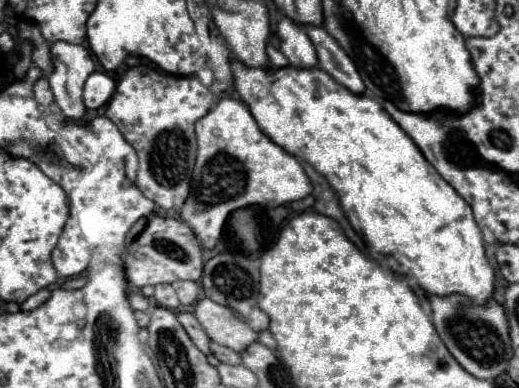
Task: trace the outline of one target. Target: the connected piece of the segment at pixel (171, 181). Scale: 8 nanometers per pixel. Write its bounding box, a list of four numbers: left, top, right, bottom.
[106,67,214,209]

